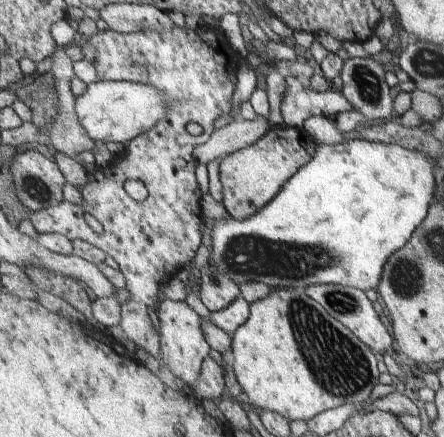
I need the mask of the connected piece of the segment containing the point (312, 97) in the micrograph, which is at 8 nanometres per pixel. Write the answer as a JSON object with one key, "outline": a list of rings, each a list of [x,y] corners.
{"outline":[[[294,77],[287,78],[287,93],[281,104],[285,124],[304,131],[305,122],[311,116],[332,117],[344,111],[356,111],[352,102],[342,91],[331,88],[318,92],[311,86],[304,86]]]}

